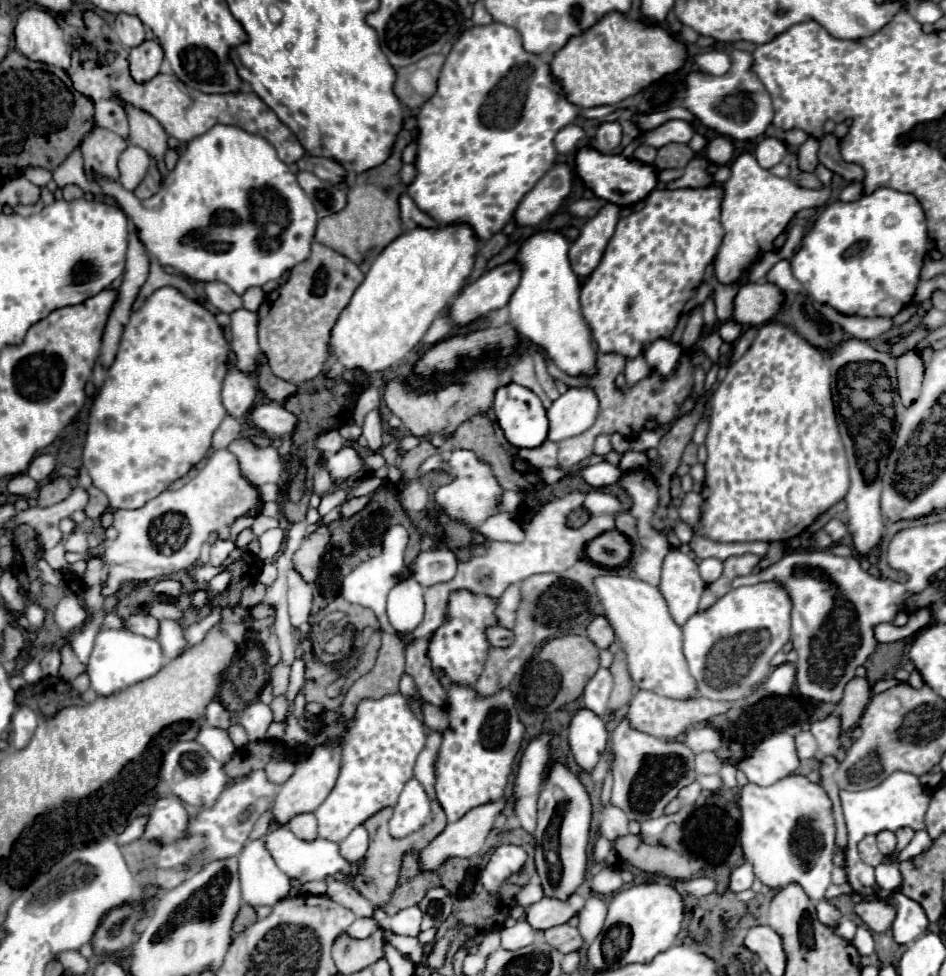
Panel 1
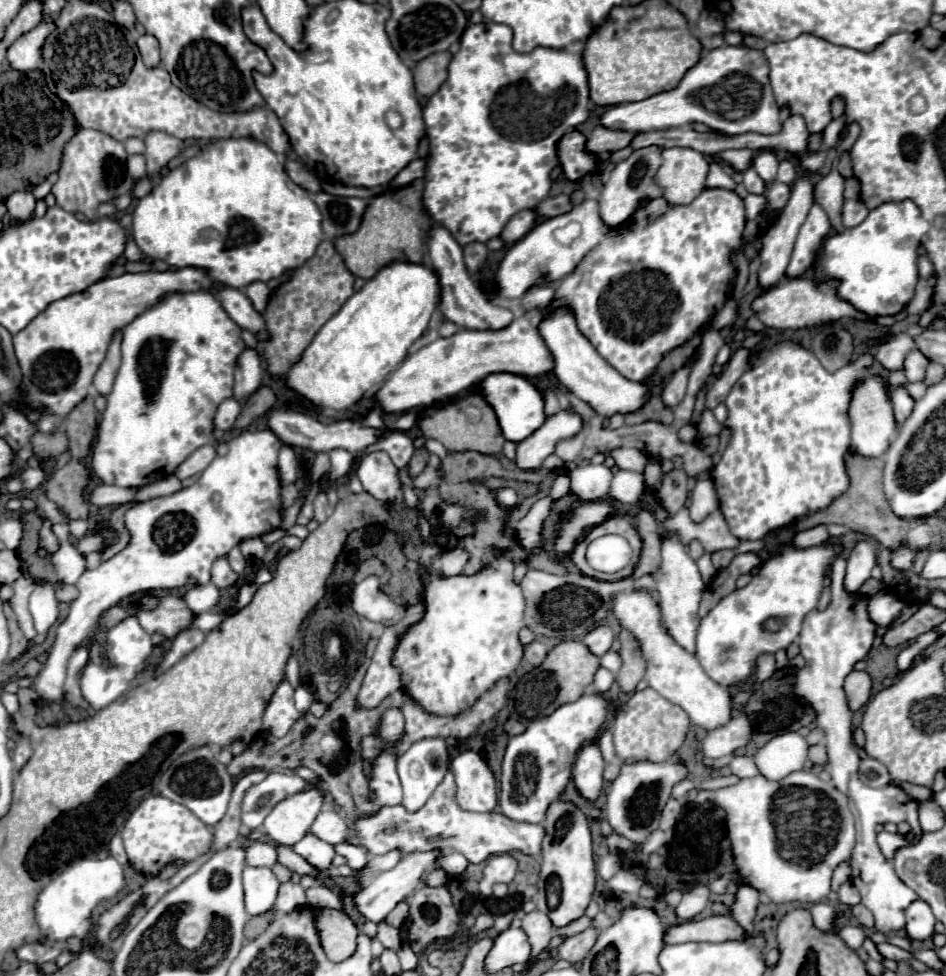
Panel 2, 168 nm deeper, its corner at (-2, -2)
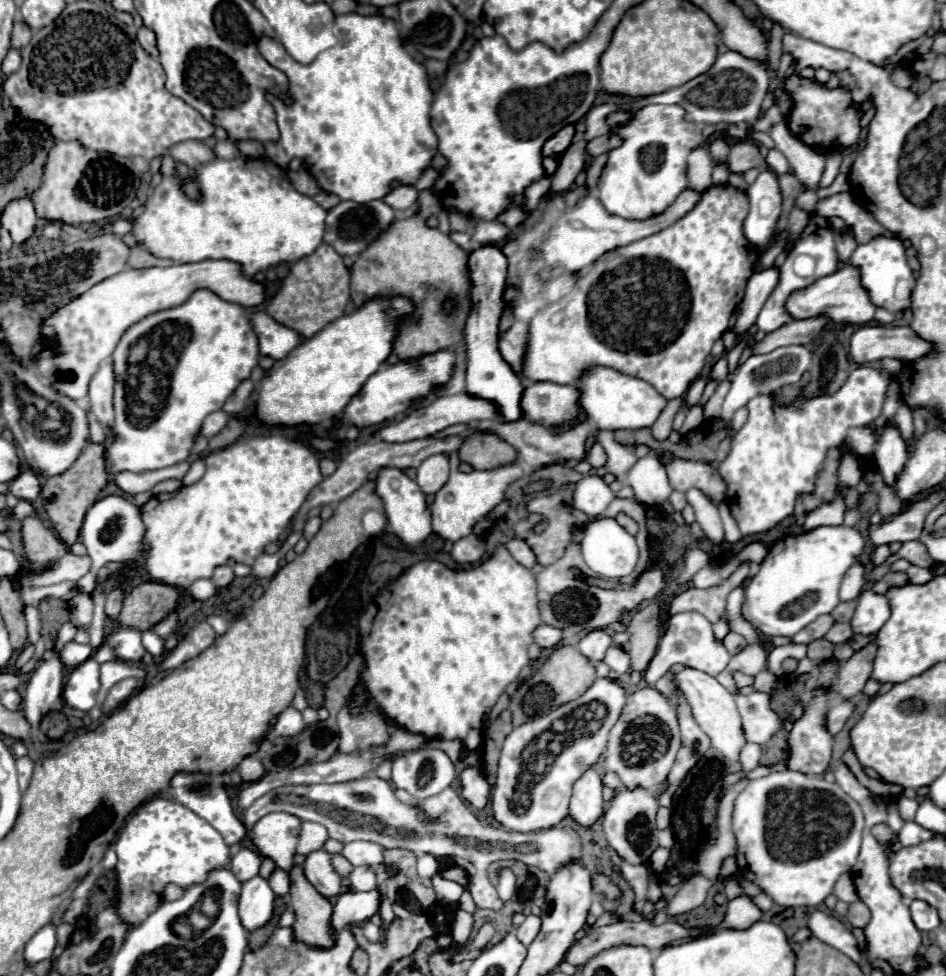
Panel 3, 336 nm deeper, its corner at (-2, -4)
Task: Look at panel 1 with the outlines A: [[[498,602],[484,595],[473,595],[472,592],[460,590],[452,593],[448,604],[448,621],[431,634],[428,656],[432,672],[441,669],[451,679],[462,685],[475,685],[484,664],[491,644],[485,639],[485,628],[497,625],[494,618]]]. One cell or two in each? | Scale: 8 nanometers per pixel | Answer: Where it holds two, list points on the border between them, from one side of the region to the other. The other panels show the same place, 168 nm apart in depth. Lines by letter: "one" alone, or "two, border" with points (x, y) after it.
A: one

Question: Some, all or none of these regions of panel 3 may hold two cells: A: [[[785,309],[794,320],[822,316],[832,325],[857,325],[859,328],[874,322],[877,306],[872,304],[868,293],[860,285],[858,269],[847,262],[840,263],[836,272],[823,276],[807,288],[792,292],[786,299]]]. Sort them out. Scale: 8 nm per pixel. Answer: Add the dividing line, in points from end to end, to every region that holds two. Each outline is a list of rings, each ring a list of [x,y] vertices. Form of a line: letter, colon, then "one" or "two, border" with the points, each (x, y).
A: one

